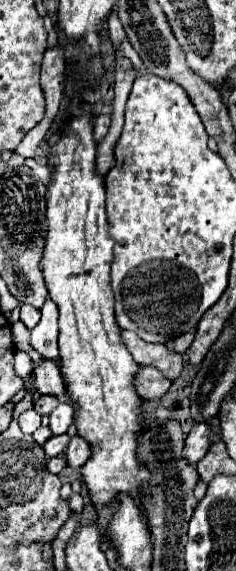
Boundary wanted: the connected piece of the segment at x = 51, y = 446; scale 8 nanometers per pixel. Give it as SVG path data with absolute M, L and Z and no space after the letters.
M52 436L42 448L44 448L44 452L46 452L48 458L54 458L54 456L58 456L58 454L64 452L64 448L66 448L68 442L70 442L68 436Z

